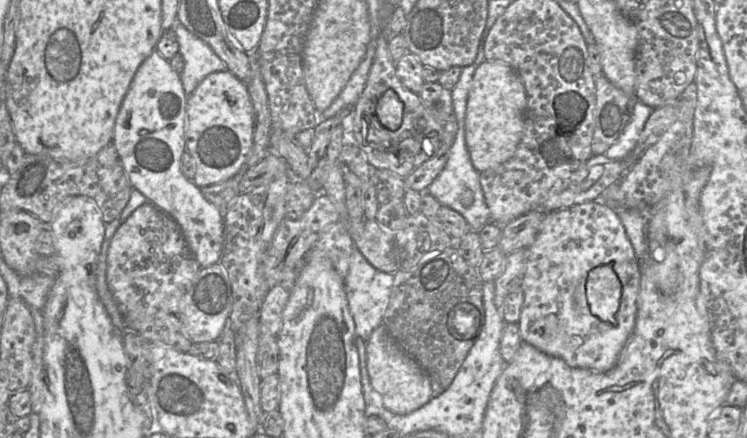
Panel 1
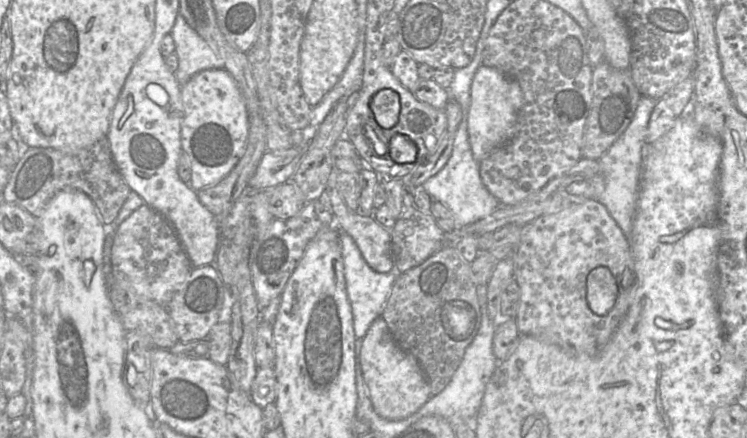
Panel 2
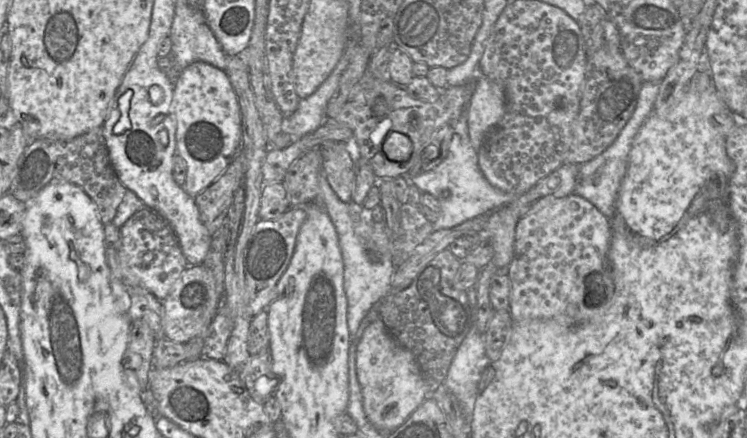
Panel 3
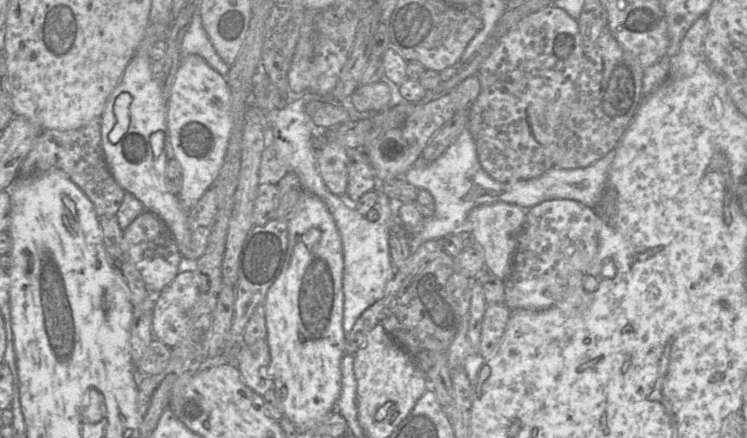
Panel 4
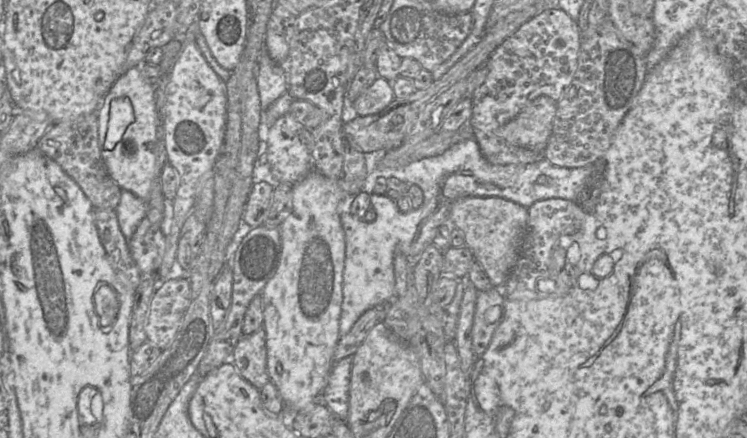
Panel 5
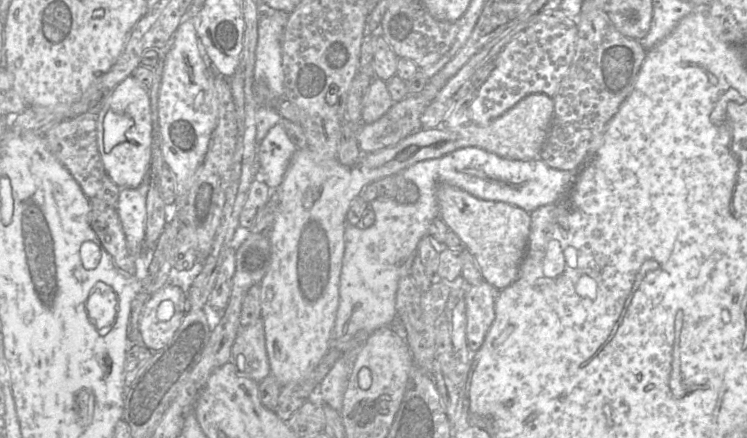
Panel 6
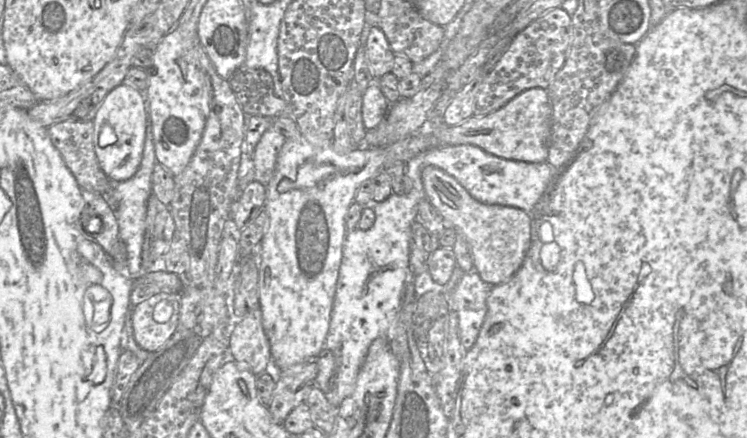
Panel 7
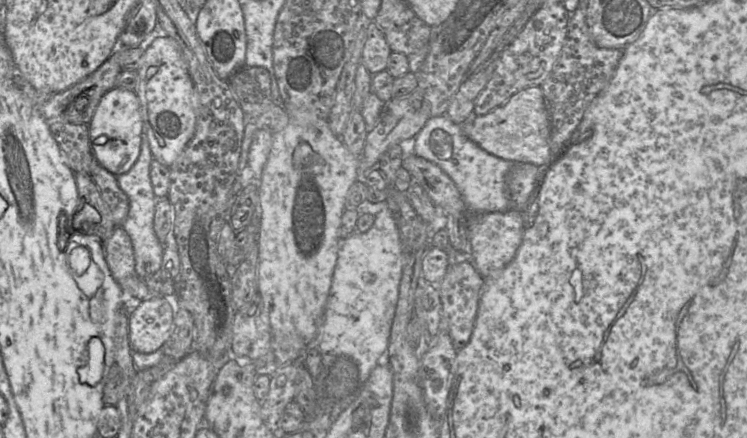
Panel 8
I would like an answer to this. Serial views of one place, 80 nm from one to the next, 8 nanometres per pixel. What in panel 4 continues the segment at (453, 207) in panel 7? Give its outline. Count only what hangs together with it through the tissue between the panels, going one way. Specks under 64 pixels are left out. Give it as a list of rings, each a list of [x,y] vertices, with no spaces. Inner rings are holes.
[[[496,202],[473,208],[468,214],[466,223],[460,227],[461,231],[471,231],[476,244],[483,249],[485,269],[502,280],[505,280],[510,273],[513,256],[517,249],[517,236],[525,217],[526,210],[522,207],[506,202]]]

